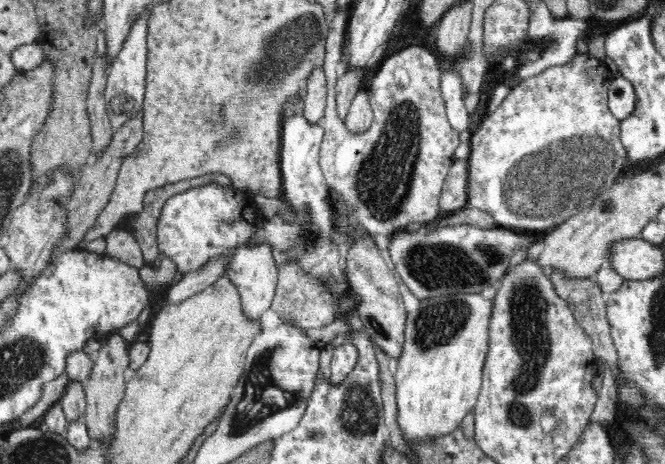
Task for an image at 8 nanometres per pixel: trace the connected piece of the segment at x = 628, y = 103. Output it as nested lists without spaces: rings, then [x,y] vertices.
[[[619,72],[614,74],[614,78],[610,82],[608,106],[610,113],[618,121],[628,118],[634,112],[634,108],[636,108],[636,91],[634,91],[634,85]]]

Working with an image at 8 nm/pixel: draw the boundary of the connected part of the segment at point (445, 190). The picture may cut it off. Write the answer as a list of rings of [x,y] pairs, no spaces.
[[[455,158],[448,169],[439,198],[439,208],[446,212],[455,211],[467,206],[468,160]]]

